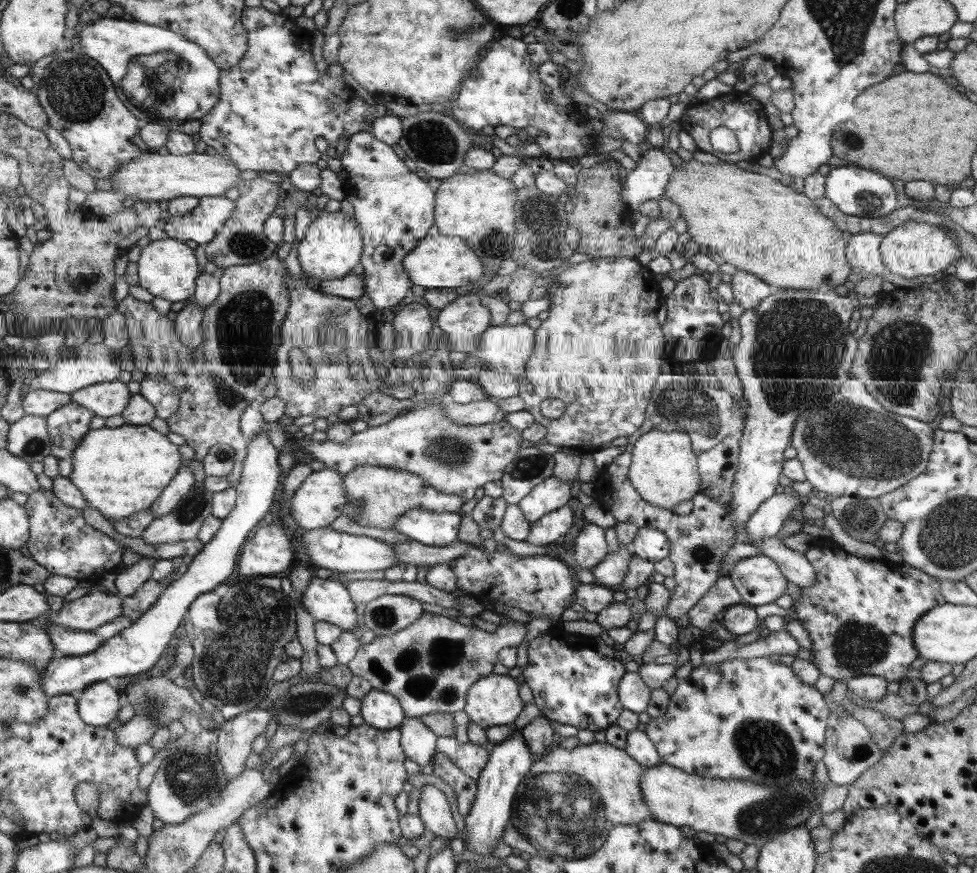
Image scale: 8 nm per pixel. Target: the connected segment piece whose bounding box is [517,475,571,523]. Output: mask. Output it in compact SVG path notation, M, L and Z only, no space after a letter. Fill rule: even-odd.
M551 475L536 484L519 502L527 522L535 522L551 511L558 510L569 500L570 481L559 480Z

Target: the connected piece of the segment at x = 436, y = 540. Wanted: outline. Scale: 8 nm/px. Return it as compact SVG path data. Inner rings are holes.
M408 508L396 516L392 528L411 540L432 547L456 542L460 515L433 512L431 509Z

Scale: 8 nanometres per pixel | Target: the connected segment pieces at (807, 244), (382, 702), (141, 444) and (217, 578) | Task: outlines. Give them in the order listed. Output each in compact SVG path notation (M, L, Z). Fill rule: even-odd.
M691 159L674 168L667 183L662 196L679 209L679 215L687 225L686 232L693 242L716 251L727 264L758 277L774 289L833 289L843 284L851 274L842 230L830 218L819 213L809 197L781 186L777 180L739 170L734 164L701 164Z
M373 689L360 700L358 712L365 724L383 730L399 727L399 722L404 719L403 713L398 701L390 693Z
M124 425L120 428L103 427L99 430L91 430L79 446L75 449L73 472L70 479L81 490L88 500L88 506L100 511L108 520L129 518L135 512L147 510L154 503L167 483L174 478L177 470L181 467L181 458L177 454L177 446L169 444L165 435L151 430L150 426Z
M267 428L257 436L248 439L246 460L244 460L239 482L234 488L237 493L237 502L234 507L223 520L220 520L218 531L213 538L192 556L192 561L185 572L179 575L177 580L171 582L163 593L160 593L157 600L141 613L133 626L105 641L99 651L91 655L64 657L57 654L47 664L41 678L41 683L43 683L41 687L50 700L61 695L71 695L78 700L93 684L103 683L113 676L123 678L123 676L135 676L139 672L149 670L159 660L159 656L164 654L161 650L165 650L165 646L169 644L173 632L179 626L179 620L183 618L185 612L188 612L189 604L193 603L199 595L205 595L209 590L213 590L217 584L227 583L227 580L233 576L233 568L235 568L242 544L249 539L257 522L265 516L269 504L273 502L277 484L280 484L281 472L277 466L277 451L267 442L267 439Z

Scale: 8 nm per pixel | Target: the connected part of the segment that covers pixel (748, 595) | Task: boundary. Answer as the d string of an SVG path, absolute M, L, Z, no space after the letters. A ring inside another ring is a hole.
M761 554L738 560L728 577L746 606L769 604L786 589L787 580L778 565Z

